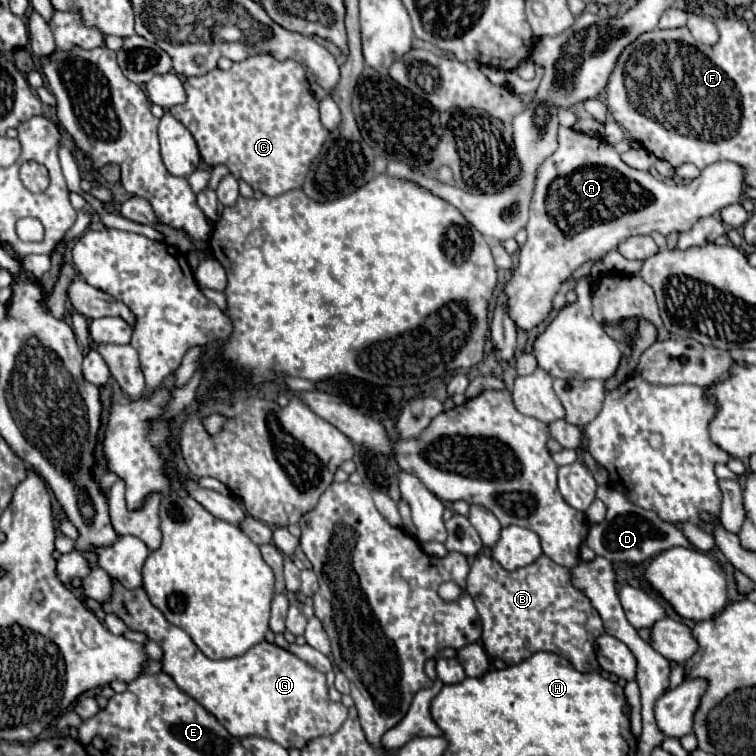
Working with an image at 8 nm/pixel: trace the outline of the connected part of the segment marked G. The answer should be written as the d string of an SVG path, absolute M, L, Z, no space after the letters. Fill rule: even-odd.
M113 581L113 597L109 603L103 603L103 609L105 613L115 613L117 617L121 617L129 629L143 631L149 639L159 643L165 651L163 671L175 679L179 689L195 697L209 713L215 713L215 717L219 717L219 723L237 739L255 735L255 737L267 737L285 749L303 749L311 739L335 733L339 725L343 725L343 721L347 719L347 707L339 701L331 703L327 695L325 675L315 667L311 667L309 663L295 657L293 653L277 647L275 643L261 641L255 647L251 647L243 657L213 661L201 653L201 649L193 643L193 639L183 629L171 625L163 617L163 613L149 601L143 589L129 591L123 585L119 585L119 581Z

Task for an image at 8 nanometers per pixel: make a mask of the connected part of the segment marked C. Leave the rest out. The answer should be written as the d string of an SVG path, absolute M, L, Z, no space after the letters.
M253 55L233 63L229 71L213 69L203 77L185 79L185 91L185 105L175 105L169 113L189 129L209 167L225 163L231 169L231 175L245 179L253 189L259 189L269 197L283 195L303 185L309 165L319 155L329 133L319 121L319 101L309 91L303 65L295 61L275 61L267 55Z

